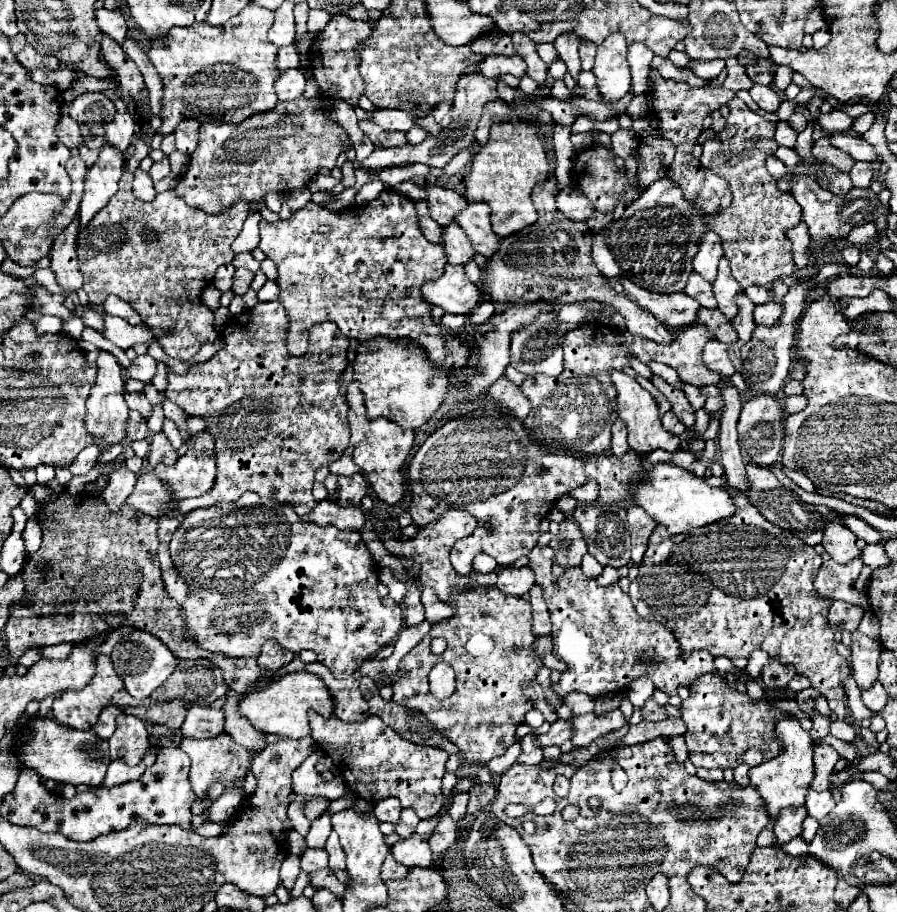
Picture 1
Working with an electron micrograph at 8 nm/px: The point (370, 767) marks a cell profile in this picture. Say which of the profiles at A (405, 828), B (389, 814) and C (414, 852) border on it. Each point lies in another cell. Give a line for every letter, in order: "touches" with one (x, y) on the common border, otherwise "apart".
A: touches (414, 810)
B: touches (393, 797)
C: touches (428, 817)

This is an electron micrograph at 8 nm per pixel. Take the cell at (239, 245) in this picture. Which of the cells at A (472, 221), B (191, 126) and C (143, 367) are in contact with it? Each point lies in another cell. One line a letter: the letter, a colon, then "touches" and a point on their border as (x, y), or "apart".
A: apart
B: apart
C: apart

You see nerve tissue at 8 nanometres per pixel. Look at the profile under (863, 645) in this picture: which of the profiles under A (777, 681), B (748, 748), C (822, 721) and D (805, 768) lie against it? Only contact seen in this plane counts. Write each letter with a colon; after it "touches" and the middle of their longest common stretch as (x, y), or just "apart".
A: apart
B: apart
C: apart
D: apart

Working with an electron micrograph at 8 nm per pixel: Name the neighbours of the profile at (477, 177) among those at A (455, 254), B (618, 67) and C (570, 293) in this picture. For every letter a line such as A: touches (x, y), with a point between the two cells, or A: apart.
A: apart
B: apart
C: touches (534, 206)

